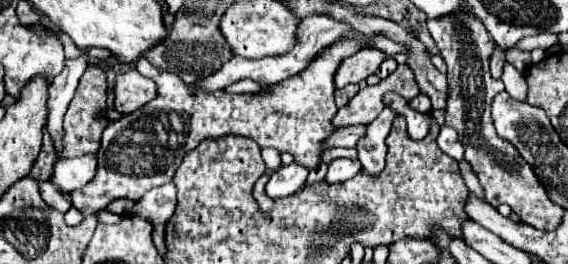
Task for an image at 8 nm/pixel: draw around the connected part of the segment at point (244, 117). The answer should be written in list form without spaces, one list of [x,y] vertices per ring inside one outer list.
[[[339,41],[329,47],[325,57],[317,57],[317,61],[297,77],[289,77],[265,93],[247,95],[231,95],[227,91],[191,95],[179,77],[153,67],[145,57],[141,57],[135,69],[157,83],[157,97],[105,127],[97,153],[97,177],[91,185],[71,193],[73,207],[79,209],[85,219],[97,215],[115,199],[139,201],[149,189],[169,183],[185,153],[195,149],[197,143],[203,139],[219,139],[229,133],[251,137],[259,147],[273,147],[281,153],[287,151],[299,165],[313,169],[325,151],[323,141],[335,131],[331,125],[331,119],[337,113],[333,101],[333,73],[345,57],[359,49],[359,41]]]

